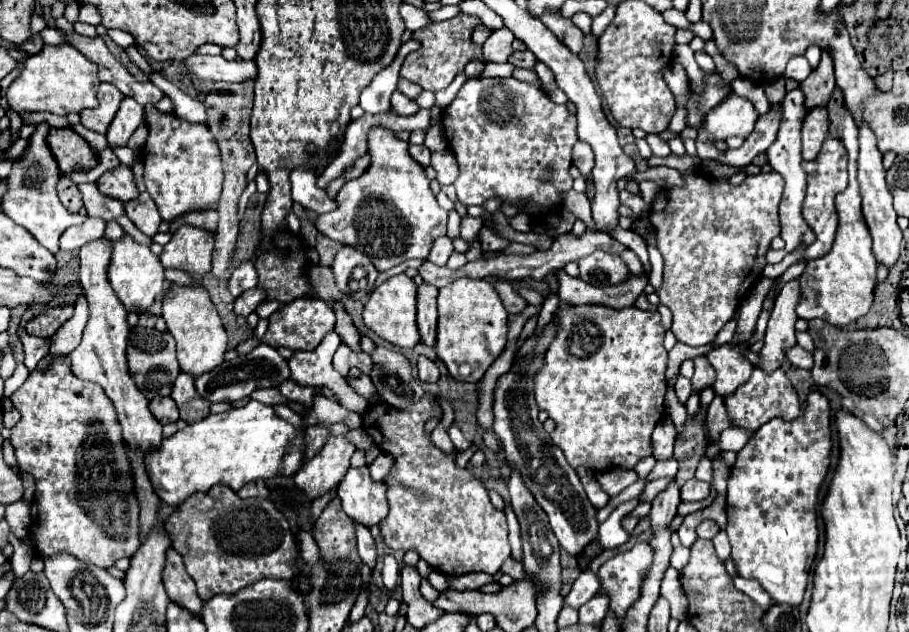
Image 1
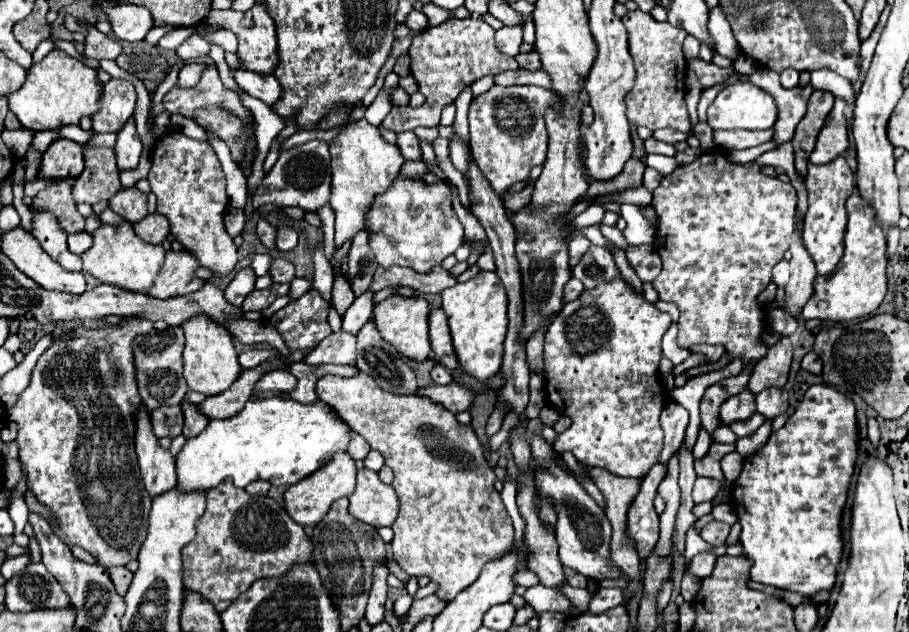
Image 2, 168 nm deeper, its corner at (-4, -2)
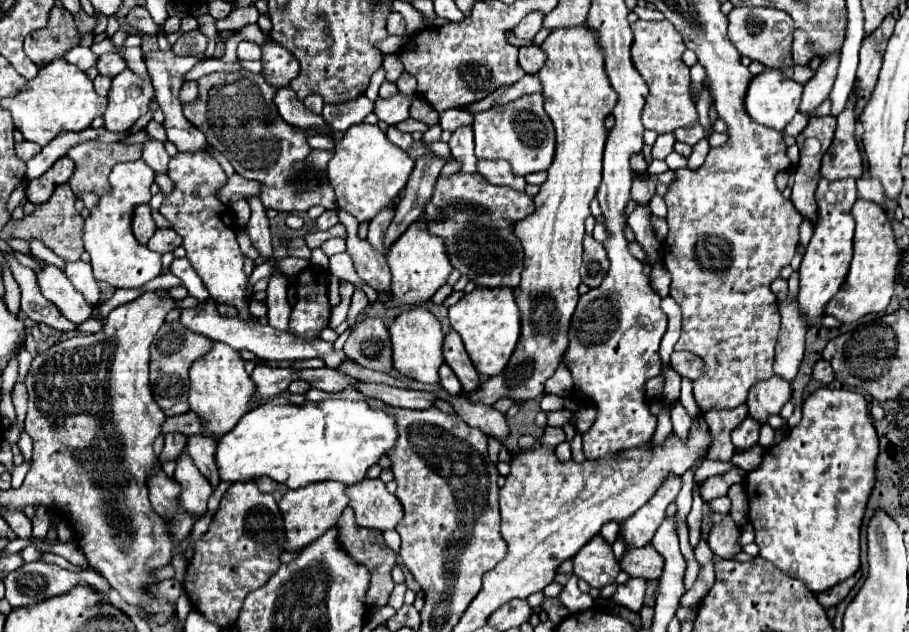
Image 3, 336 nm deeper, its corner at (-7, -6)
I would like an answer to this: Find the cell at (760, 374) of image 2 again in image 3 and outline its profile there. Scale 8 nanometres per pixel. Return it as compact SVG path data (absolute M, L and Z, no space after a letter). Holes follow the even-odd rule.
M773 376L771 380L761 380L751 388L747 396L747 406L749 414L765 422L769 414L779 414L783 404L791 398L791 386L785 380L779 380L779 376Z

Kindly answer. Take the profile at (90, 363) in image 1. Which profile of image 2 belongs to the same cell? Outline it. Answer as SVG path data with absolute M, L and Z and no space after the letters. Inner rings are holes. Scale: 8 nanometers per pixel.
M146 410L136 412L136 454L146 492L154 498L176 486L176 464L168 450L158 446Z

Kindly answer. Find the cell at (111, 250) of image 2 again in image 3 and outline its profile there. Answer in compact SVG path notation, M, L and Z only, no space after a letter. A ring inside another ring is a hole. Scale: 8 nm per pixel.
M139 158L133 162L117 164L111 174L111 192L101 196L99 206L91 210L91 216L85 220L83 230L83 242L85 250L91 254L91 266L95 280L101 280L113 288L141 288L153 278L157 278L163 270L161 254L151 252L145 244L139 244L131 232L131 214L133 208L149 202L151 198L151 184L153 184L155 172Z

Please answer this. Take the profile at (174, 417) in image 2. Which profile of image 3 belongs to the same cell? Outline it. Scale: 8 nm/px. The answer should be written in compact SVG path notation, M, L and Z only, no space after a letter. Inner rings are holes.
M169 432L169 434L163 434L163 436L165 436L165 448L161 452L161 462L175 460L185 450L187 436L183 436L179 432Z

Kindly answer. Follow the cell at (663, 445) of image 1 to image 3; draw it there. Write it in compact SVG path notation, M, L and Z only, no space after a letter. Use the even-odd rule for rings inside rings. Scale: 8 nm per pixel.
M645 544L643 548L627 548L619 566L629 576L659 580L663 572L663 556L653 548L653 544Z

